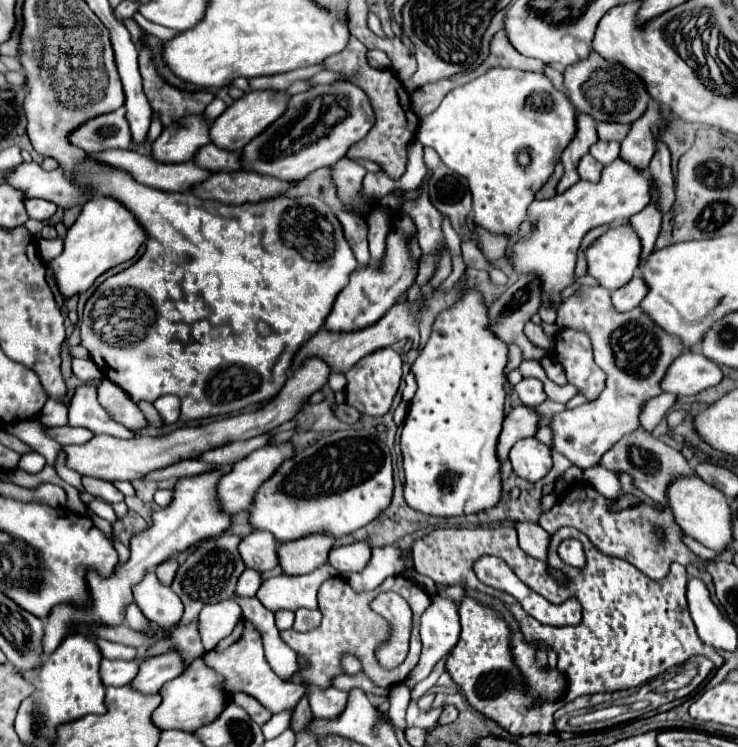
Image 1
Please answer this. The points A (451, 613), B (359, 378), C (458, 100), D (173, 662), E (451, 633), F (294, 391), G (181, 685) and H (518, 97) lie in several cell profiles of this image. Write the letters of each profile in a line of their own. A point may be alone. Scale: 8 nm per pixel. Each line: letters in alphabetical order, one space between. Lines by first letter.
A E
B
C H
D
F
G

